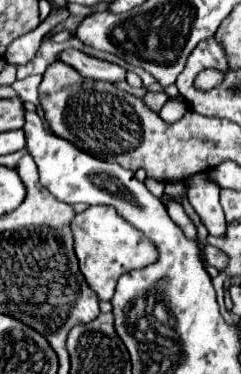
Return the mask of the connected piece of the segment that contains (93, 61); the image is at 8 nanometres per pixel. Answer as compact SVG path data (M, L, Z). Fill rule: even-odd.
M65 50L63 54L59 54L59 60L67 62L81 76L91 78L91 80L121 82L127 76L125 68L121 68L117 64L111 64L111 62L105 62L105 60L99 60L99 58L93 58L93 56L85 54L85 52L79 52L79 50Z

